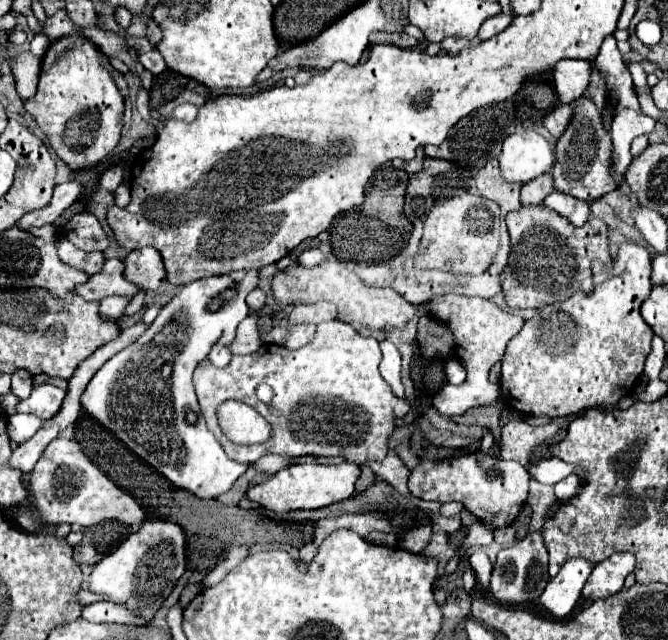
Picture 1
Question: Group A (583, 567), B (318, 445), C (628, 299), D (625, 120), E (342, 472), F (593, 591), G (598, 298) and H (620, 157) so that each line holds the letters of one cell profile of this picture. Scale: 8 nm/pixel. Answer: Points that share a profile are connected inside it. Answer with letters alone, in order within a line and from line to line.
A
B
C G
D H
E
F

